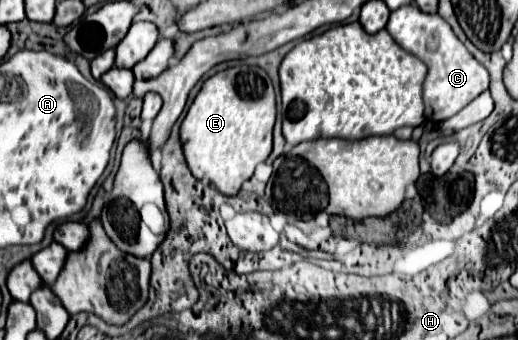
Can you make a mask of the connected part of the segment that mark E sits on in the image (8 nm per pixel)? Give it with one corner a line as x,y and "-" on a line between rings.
234,66
210,76
194,98
182,128
180,140
186,162
198,180
210,180
226,196
238,194
240,186
252,178
256,166
272,152
272,128
276,122
276,94
270,76
260,66

